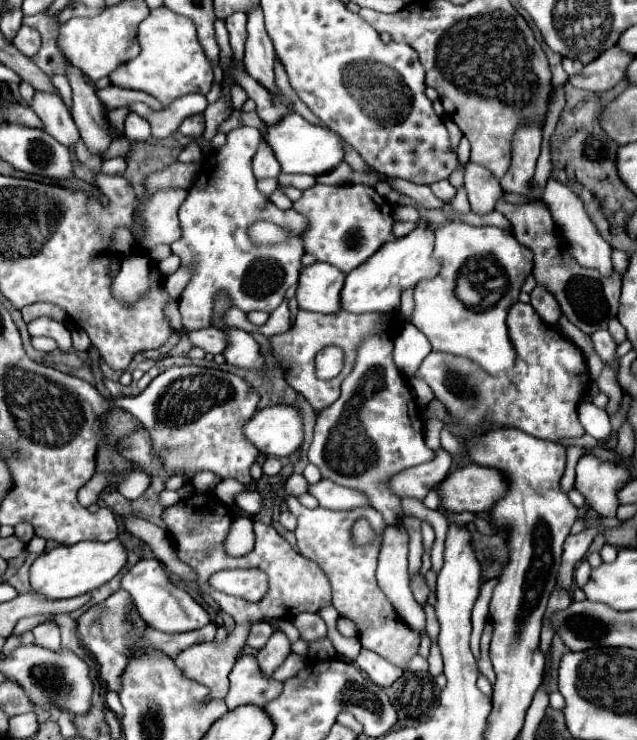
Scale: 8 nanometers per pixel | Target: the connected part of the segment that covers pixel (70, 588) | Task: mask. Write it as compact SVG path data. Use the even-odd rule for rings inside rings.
M113 539L109 543L81 541L75 545L59 545L51 551L41 553L31 565L31 587L45 599L69 599L99 589L103 583L113 579L125 565L125 547Z

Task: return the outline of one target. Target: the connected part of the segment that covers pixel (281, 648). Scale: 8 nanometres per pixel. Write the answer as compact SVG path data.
M277 631L271 635L271 639L267 641L267 645L263 649L259 649L257 653L257 663L261 667L261 673L265 677L271 677L273 671L283 665L283 661L287 659L287 655L291 653L291 643L287 641L285 633Z

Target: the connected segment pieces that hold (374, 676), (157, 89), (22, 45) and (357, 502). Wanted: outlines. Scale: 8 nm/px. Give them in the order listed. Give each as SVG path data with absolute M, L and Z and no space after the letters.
M361 649L355 663L379 687L393 685L403 673L399 671L399 667L395 667L393 663L387 663L387 659L381 659L381 655L375 655L375 651L369 651L369 649Z
M162 5L150 11L149 16L138 26L137 41L141 53L131 61L119 65L111 75L111 83L119 87L139 89L155 99L159 99L165 107L187 93L207 95L213 85L213 69L203 55L203 49L195 35L195 25Z
M23 25L23 27L19 29L19 33L17 33L17 37L13 39L13 45L15 45L23 55L33 57L33 55L39 51L39 47L41 47L41 37L39 37L39 33L37 33L35 29Z
M321 479L319 483L311 485L309 493L319 501L321 507L337 509L337 511L371 505L369 499L365 495L361 495L361 491L351 491L347 487L339 487L337 483L331 483L329 479Z

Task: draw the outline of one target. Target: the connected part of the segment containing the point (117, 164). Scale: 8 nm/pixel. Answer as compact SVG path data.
M115 157L115 159L103 161L101 173L103 175L123 175L125 173L125 167L127 167L127 161L123 157Z

